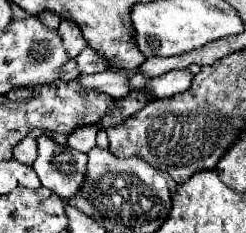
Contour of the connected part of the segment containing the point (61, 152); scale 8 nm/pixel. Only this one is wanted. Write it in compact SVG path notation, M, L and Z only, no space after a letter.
M38 136L38 158L32 164L44 188L52 190L60 198L74 196L84 184L86 154L54 142L50 136Z

